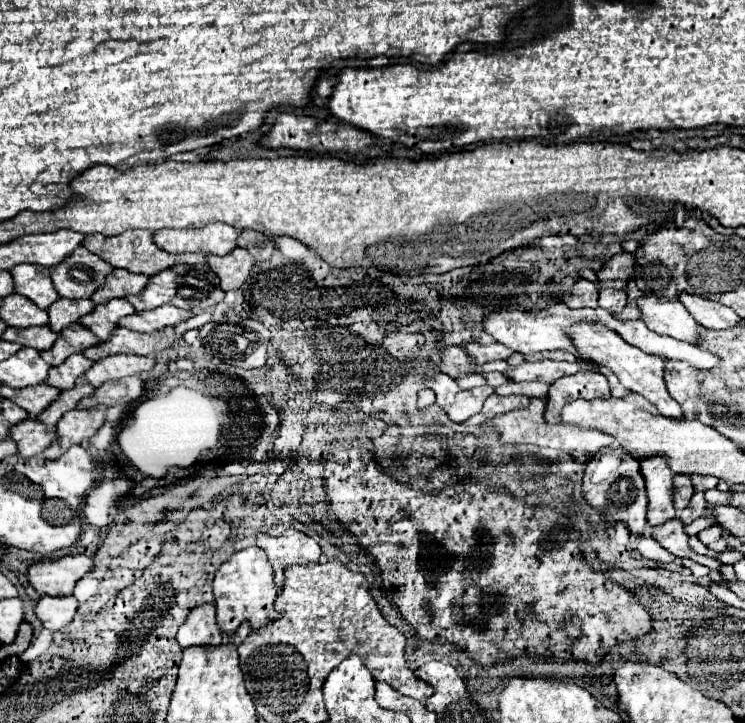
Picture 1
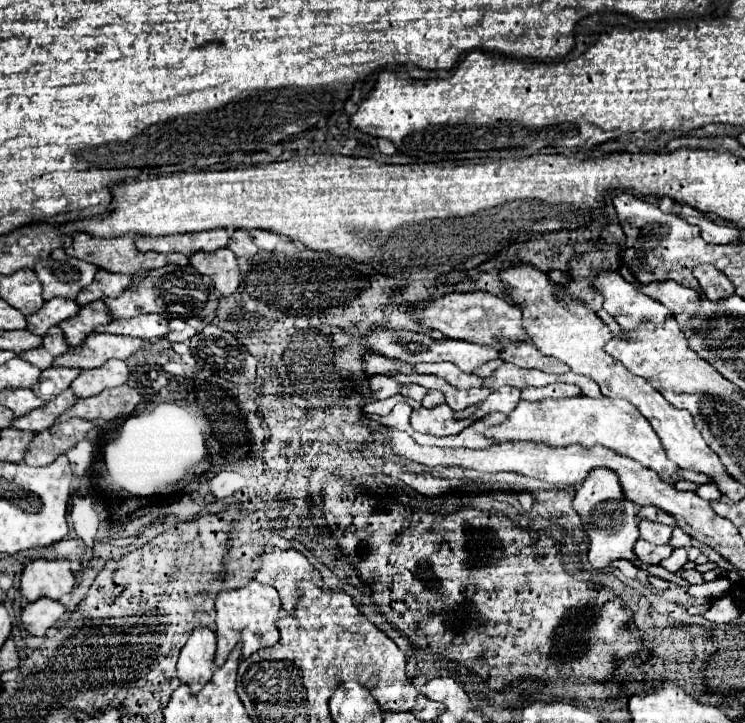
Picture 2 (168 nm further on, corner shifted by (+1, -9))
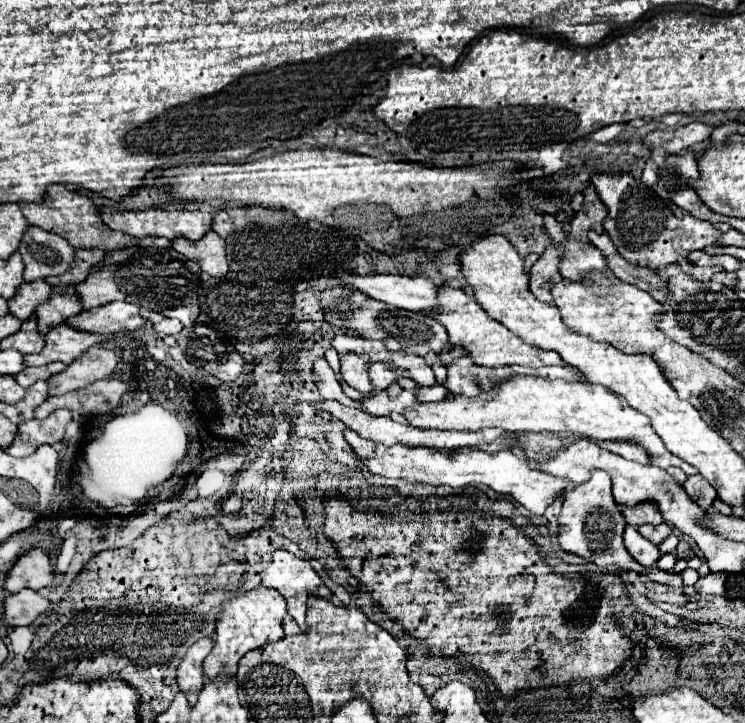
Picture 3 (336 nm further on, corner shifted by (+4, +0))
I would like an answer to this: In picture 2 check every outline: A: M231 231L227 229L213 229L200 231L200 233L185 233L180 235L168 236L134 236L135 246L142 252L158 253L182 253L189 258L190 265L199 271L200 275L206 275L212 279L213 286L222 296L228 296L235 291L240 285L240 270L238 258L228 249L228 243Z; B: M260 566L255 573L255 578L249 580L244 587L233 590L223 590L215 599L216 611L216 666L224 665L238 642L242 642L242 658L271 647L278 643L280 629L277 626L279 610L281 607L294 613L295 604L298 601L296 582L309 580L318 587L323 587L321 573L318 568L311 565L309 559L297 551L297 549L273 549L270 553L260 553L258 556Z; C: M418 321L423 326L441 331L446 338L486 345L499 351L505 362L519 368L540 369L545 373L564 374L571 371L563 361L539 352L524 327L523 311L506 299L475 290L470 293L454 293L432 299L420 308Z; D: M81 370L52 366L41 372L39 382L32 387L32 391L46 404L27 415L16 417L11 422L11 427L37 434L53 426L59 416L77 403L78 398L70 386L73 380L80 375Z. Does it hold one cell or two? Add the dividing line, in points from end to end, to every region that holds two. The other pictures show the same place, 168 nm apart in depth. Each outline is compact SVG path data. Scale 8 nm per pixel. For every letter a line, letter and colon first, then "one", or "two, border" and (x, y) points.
A: two, border (227, 247), (218, 248), (210, 252), (194, 252), (188, 257)
B: two, border (254, 579), (270, 584), (276, 590), (282, 606)
C: two, border (531, 344), (526, 342), (509, 342), (500, 352)
D: two, border (69, 388), (67, 387), (46, 402)

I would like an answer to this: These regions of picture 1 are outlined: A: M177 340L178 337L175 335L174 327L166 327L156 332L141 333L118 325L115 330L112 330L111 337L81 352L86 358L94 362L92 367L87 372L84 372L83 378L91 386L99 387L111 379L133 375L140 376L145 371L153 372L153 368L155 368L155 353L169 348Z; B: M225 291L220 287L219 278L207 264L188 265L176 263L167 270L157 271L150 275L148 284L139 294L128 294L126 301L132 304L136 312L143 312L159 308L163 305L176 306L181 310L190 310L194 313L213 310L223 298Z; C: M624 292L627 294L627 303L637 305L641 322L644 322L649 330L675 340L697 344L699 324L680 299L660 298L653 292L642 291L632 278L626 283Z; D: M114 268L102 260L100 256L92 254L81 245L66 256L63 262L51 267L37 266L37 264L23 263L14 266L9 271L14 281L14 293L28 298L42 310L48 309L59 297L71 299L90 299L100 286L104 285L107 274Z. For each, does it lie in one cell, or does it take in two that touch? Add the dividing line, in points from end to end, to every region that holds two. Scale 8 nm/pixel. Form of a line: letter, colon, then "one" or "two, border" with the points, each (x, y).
A: two, border (153, 356), (150, 354), (142, 355), (121, 352), (112, 353), (94, 362)
B: one
C: one
D: two, border (49, 267), (51, 284), (59, 296)

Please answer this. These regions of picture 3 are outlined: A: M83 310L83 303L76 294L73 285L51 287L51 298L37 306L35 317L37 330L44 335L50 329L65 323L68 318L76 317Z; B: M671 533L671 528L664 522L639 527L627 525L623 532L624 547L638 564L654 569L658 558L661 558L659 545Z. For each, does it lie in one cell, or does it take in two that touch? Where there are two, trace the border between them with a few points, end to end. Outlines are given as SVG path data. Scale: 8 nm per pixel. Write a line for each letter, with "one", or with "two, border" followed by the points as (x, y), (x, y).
A: one
B: two, border (637, 527), (636, 529), (644, 537), (658, 546)

